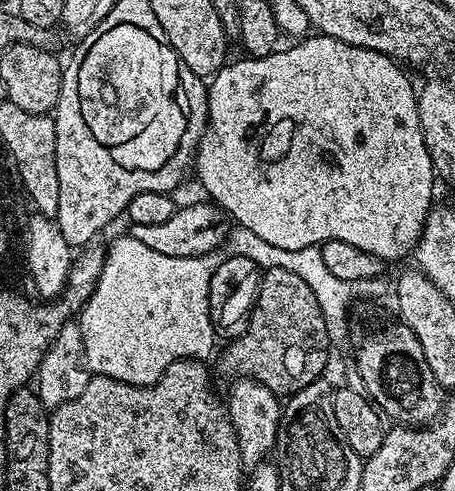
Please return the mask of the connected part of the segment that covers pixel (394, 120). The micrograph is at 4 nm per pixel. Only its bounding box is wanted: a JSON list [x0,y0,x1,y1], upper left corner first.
[193,33,437,263]

